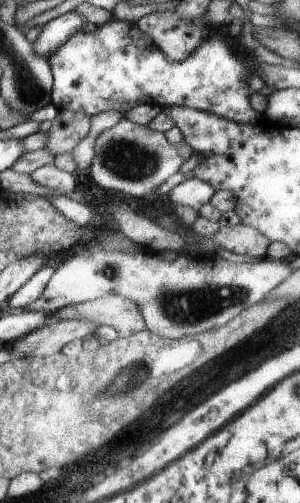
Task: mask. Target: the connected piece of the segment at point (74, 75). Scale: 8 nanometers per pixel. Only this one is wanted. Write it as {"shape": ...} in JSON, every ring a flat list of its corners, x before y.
{"shape":[[113,18,104,22,99,28,96,34,87,34,82,32,82,30,78,30,76,33,73,33,69,38,66,38,62,45,59,45,53,52,50,52,50,55,47,55,46,59,48,65,50,66,53,84,50,92,51,104,57,110,72,110,73,112,84,112,88,116,97,114,102,111,113,111,124,113,137,105,143,103,155,103,159,104,160,107,162,105,171,105,174,106,184,106,187,108,197,109,200,111,210,112,218,117,223,117,224,119,234,121,234,123,239,124,248,124,251,127,254,125,259,125,261,121,263,121,262,115,258,112,255,112,250,108,250,103,248,102,249,96,252,93,247,86,247,79,250,75,250,69,248,67,244,67,242,65,242,53,238,55,238,47,236,47,236,43,232,45,228,45,226,43,226,39,222,37,222,35,216,35,216,32,222,31,213,31,208,32,206,41,201,42,197,45,196,49,190,53,186,58,183,59,182,62,170,62,166,55,164,55,163,51,156,45,156,42,150,35,142,33,141,29,138,29,138,26,135,23,117,20]]}

